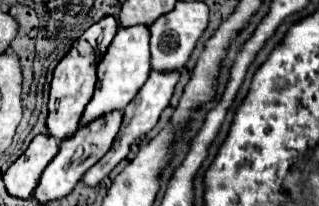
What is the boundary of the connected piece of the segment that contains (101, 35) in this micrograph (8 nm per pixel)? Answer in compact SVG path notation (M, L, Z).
M106 16L100 22L92 24L70 48L70 52L58 62L54 68L52 84L50 84L50 100L48 100L48 118L46 118L46 134L54 136L56 140L70 138L78 126L80 116L92 98L94 86L96 86L96 64L100 62L100 56L104 56L108 44L112 42L112 36L116 36L118 24L116 18Z

